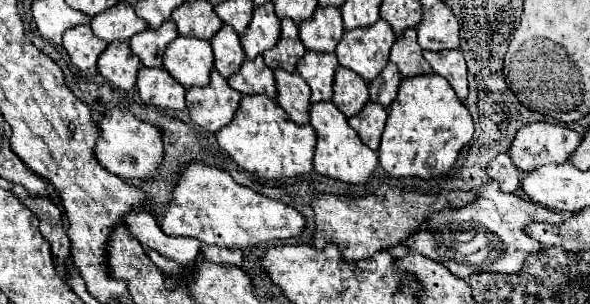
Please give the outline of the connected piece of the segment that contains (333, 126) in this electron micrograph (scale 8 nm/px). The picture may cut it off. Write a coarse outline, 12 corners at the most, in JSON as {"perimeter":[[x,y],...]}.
{"perimeter":[[332,101],[310,107],[314,171],[362,185],[378,153]]}

